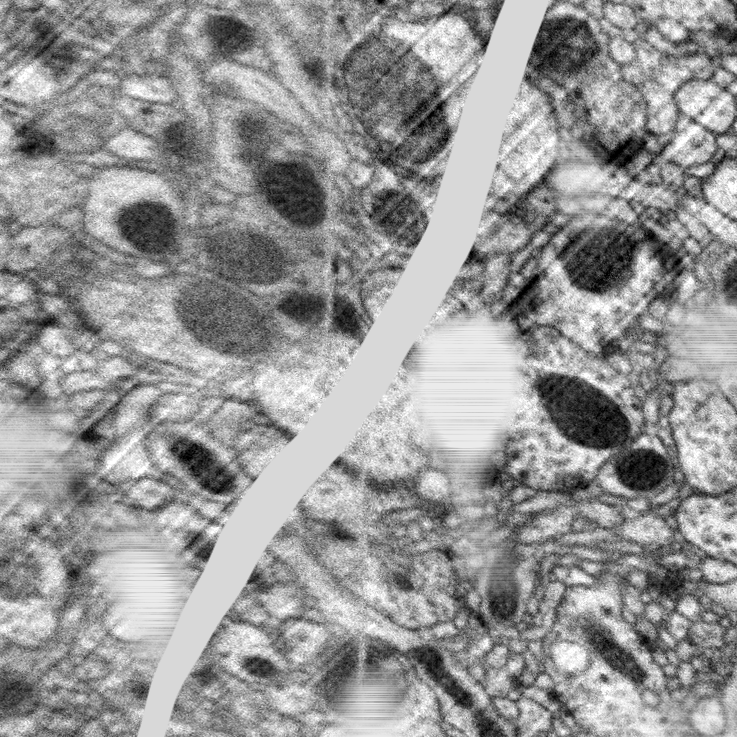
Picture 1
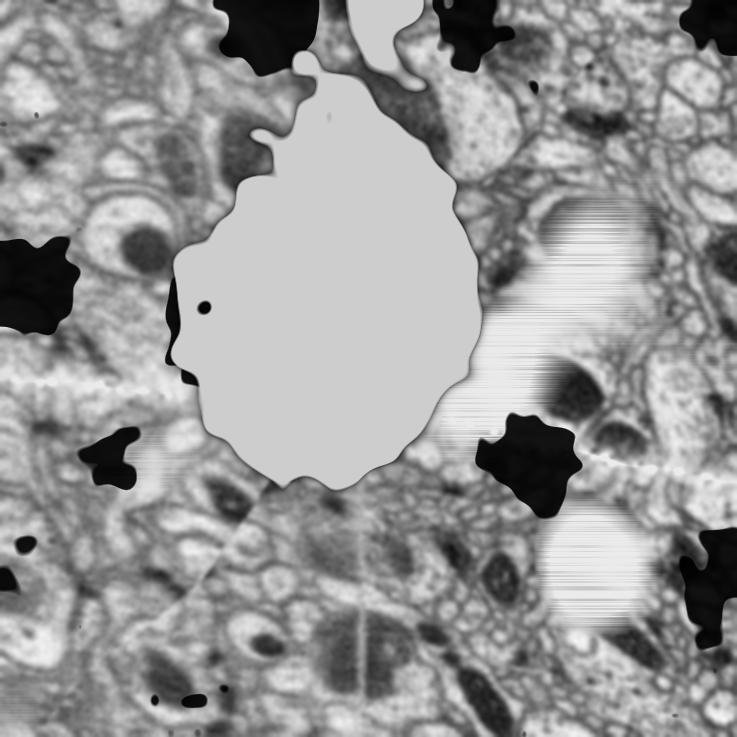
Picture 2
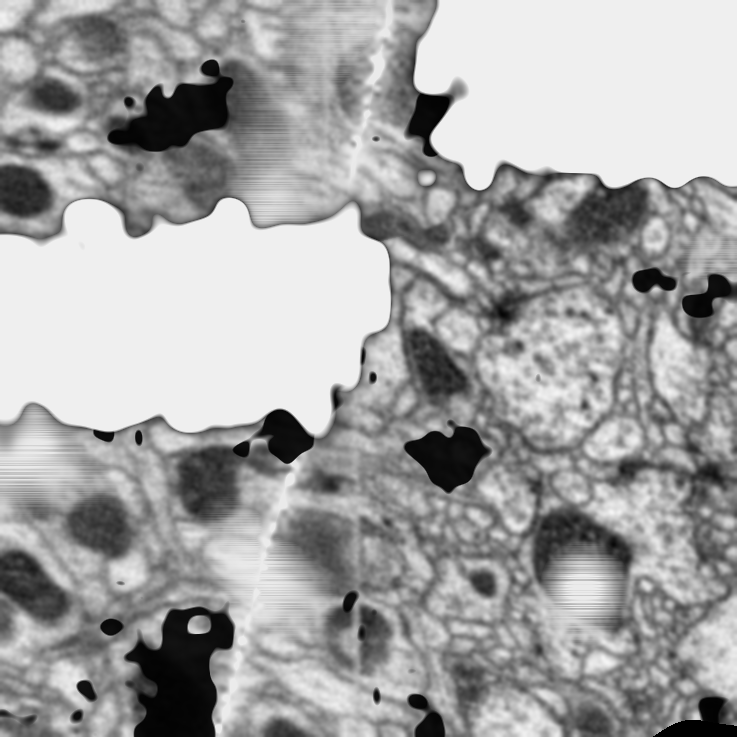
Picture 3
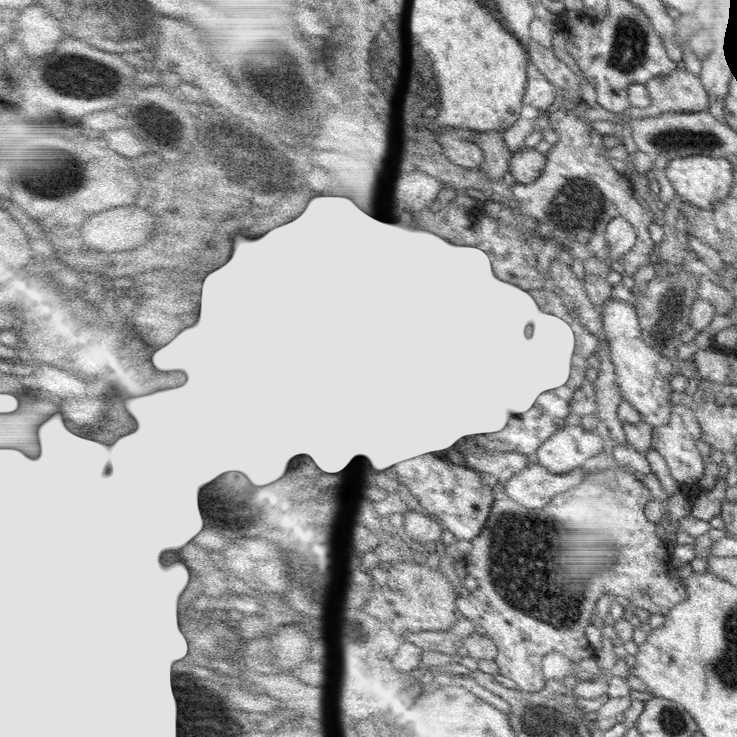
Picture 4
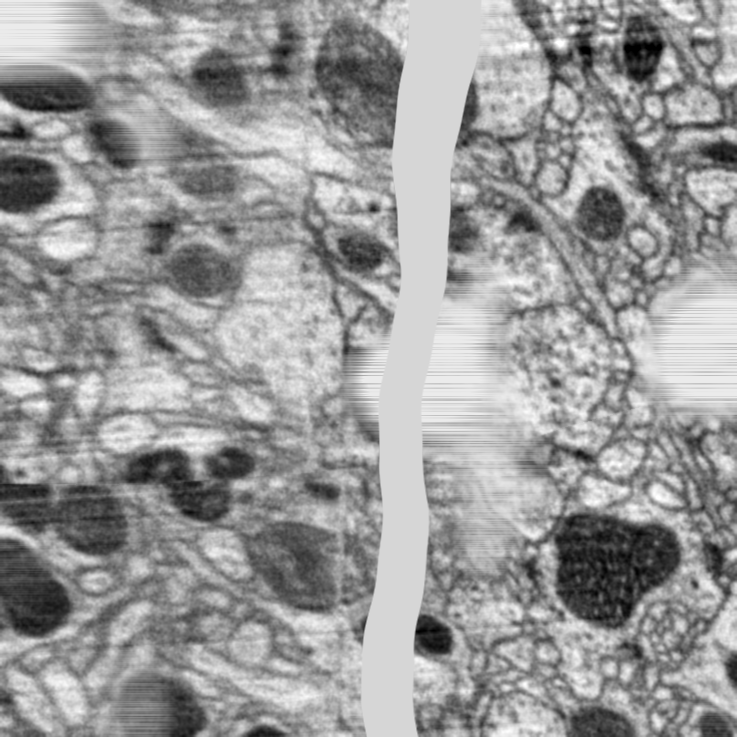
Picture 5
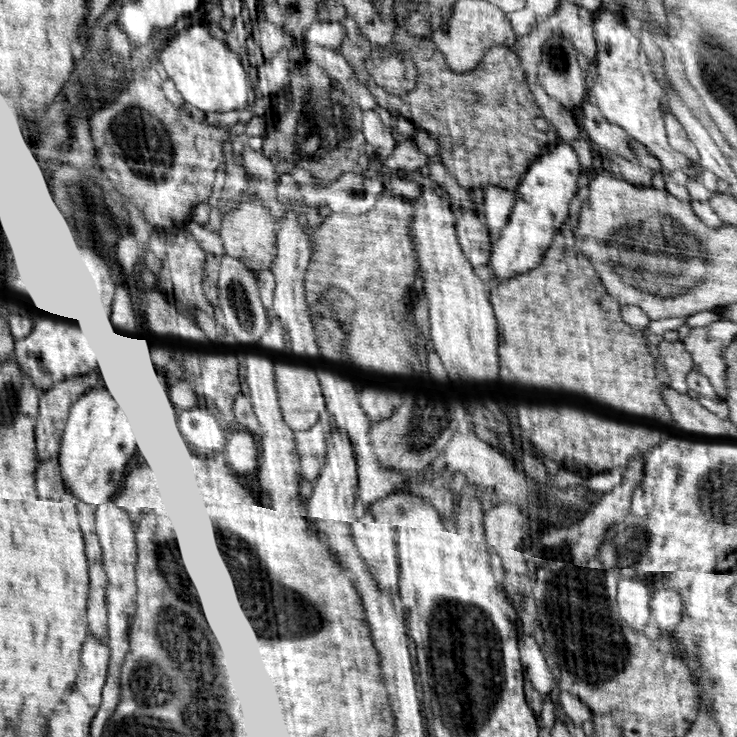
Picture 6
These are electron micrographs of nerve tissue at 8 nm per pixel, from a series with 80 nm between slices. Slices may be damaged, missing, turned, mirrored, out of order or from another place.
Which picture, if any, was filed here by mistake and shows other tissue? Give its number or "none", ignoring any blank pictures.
6

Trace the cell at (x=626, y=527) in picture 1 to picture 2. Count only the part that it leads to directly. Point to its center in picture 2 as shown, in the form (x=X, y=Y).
(x=656, y=505)

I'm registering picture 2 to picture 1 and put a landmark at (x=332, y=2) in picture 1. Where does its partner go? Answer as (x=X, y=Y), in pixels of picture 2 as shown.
(x=325, y=21)

